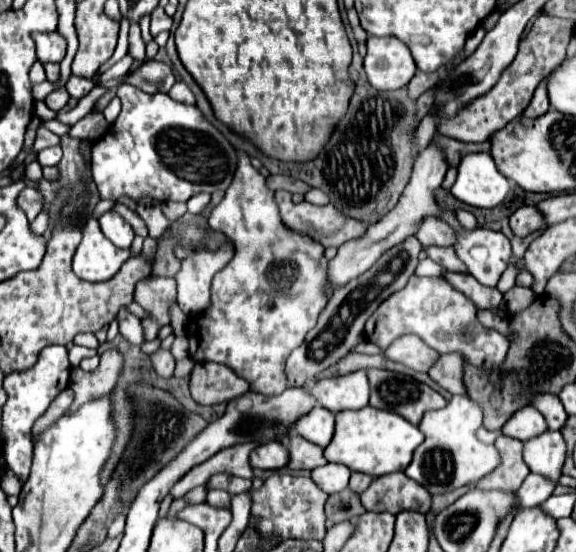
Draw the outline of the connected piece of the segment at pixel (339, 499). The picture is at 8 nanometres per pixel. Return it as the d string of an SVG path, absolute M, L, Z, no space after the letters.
M346 488L342 494L332 494L326 502L326 518L328 518L328 528L344 522L344 520L356 520L360 514L364 514L366 508L360 502L360 496Z

